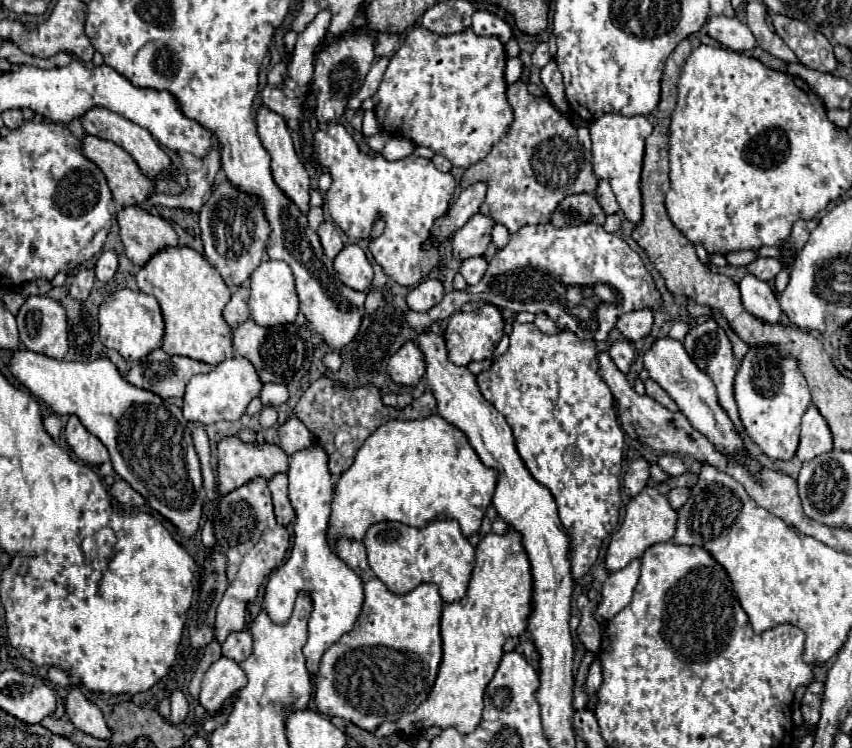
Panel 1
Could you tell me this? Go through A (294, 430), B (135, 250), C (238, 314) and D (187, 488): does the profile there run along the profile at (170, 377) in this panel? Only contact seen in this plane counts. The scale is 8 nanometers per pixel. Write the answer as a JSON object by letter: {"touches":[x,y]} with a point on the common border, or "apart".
{"A":"apart","B":"apart","C":"apart","D":{"touches":[143,388]}}

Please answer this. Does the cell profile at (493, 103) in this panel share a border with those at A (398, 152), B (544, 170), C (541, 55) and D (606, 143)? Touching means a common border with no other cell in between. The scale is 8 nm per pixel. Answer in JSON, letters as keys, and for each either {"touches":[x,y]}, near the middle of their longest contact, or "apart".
{"A":{"touches":[406,138]},"B":{"touches":[499,140]},"C":"apart","D":"apart"}

